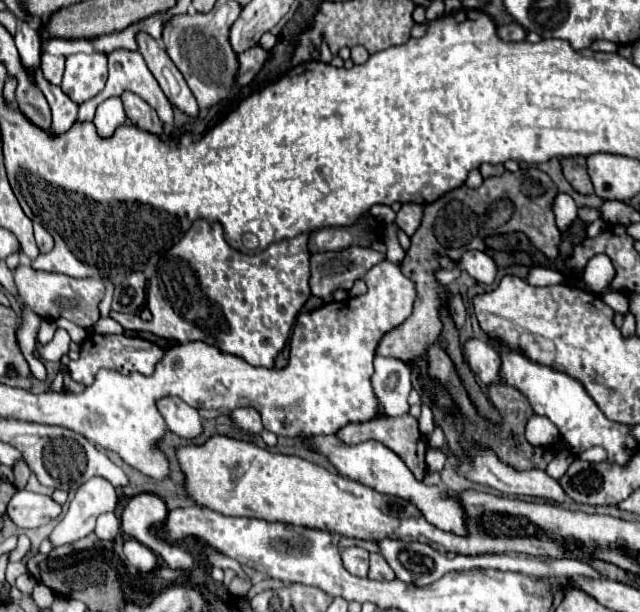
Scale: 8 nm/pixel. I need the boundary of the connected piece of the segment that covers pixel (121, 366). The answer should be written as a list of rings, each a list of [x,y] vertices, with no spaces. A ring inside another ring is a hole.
[[[92,333],[88,339],[84,339],[82,343],[82,351],[80,357],[76,361],[70,361],[68,371],[72,375],[74,381],[84,383],[84,385],[92,385],[96,373],[100,369],[114,369],[118,373],[142,373],[142,375],[152,375],[154,367],[158,363],[158,359],[164,355],[164,351],[142,337],[126,337],[126,335],[100,335],[100,333]]]

